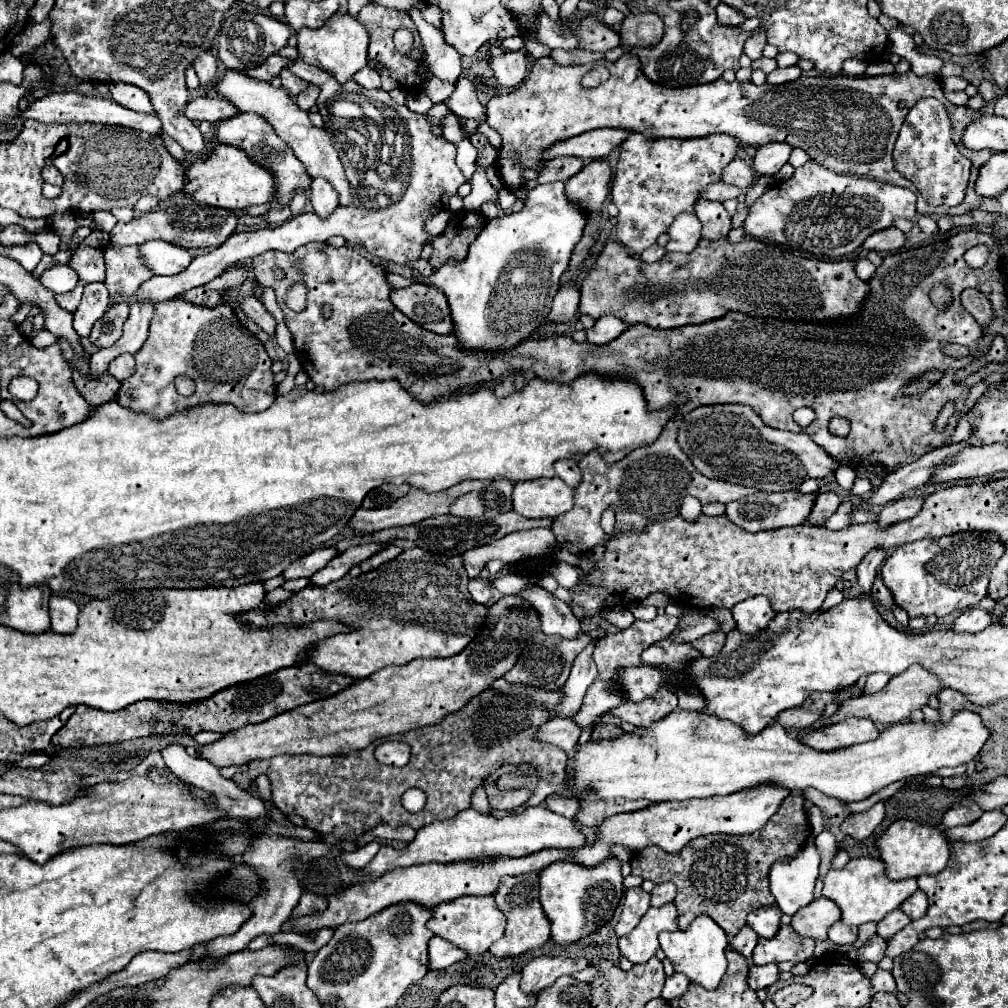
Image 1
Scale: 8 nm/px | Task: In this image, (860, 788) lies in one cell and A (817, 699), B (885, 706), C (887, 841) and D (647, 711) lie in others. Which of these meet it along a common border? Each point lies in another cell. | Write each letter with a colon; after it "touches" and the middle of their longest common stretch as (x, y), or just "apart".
A: touches (783, 726)
B: touches (897, 723)
C: apart
D: touches (657, 720)

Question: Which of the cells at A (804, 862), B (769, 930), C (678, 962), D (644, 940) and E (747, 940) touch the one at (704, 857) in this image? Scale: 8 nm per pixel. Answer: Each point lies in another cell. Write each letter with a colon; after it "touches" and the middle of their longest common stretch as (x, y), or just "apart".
A: touches (780, 859)
B: touches (756, 909)
C: touches (711, 919)
D: touches (677, 915)
E: touches (738, 931)

